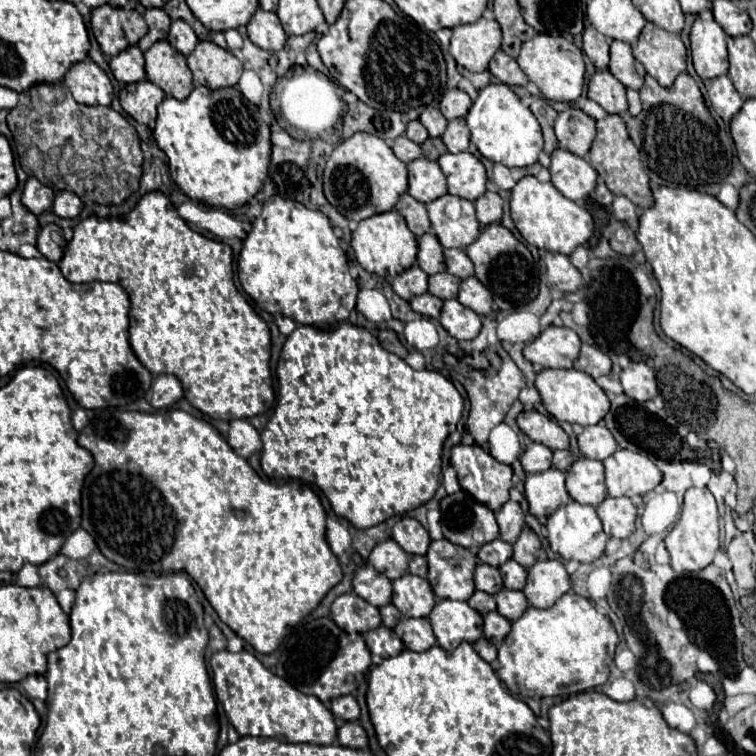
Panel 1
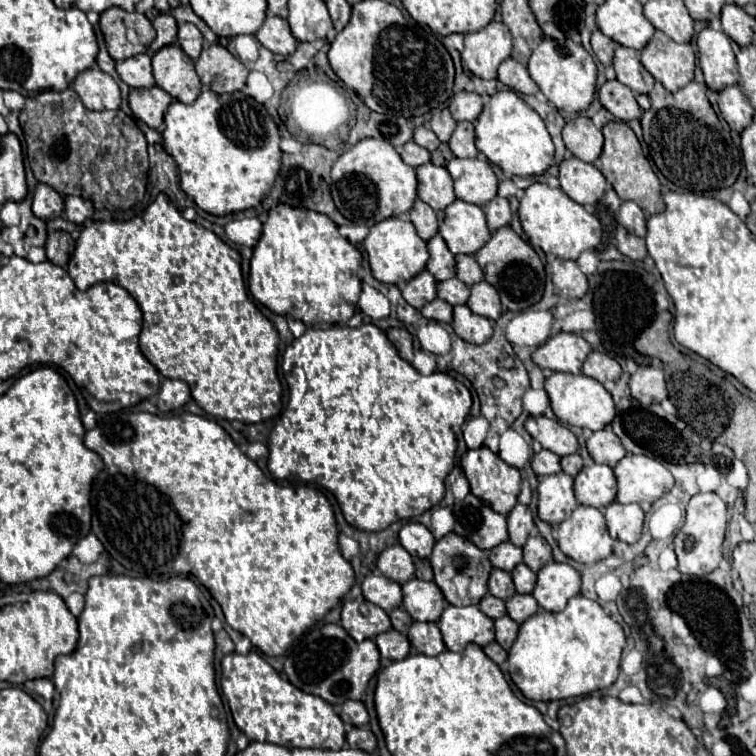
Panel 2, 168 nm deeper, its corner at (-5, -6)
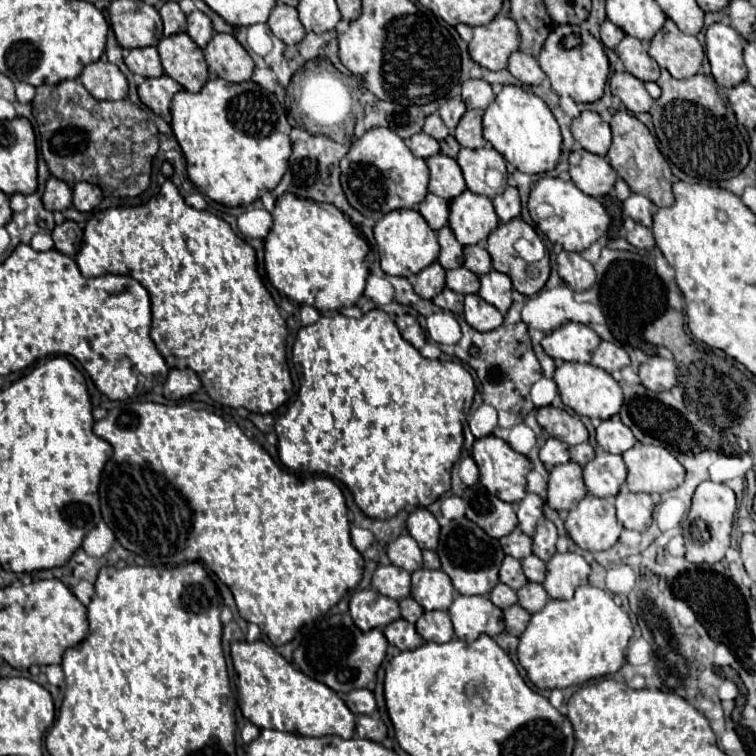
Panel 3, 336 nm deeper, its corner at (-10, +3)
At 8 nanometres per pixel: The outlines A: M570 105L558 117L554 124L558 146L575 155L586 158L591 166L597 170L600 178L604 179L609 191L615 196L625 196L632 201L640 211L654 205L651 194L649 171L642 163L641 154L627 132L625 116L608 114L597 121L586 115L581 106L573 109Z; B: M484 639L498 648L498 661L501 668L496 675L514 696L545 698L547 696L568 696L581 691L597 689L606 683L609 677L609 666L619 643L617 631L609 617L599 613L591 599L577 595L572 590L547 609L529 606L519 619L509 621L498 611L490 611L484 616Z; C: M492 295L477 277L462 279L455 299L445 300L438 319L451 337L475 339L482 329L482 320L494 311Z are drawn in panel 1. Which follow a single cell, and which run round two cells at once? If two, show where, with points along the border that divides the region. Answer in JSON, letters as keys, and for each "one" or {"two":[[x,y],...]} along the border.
{"A":{"two":[[596,121],[595,136],[585,154],[586,157]]},"B":{"two":[[512,622],[510,630],[502,640],[502,643],[497,647]]},"C":{"two":[[456,297],[463,305],[471,308],[482,317]]}}

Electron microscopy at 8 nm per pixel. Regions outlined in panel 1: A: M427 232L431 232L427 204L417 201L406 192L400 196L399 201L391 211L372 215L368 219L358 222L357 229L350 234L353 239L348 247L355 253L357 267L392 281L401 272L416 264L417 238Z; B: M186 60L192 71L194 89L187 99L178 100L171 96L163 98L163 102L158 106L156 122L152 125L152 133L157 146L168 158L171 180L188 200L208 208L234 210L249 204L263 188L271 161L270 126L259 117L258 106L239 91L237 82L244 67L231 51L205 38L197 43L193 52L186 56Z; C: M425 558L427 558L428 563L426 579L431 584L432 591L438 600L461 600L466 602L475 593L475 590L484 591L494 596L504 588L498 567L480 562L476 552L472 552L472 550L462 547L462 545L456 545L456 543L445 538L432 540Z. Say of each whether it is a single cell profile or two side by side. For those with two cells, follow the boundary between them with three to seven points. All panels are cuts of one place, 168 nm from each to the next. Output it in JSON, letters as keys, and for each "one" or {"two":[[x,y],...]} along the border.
{"A":{"two":[[394,208],[404,219],[416,238]]},"B":{"two":[[194,86],[204,85],[213,89],[224,86],[236,86]]},"C":{"two":[[479,561],[475,565],[473,574],[476,589]]}}

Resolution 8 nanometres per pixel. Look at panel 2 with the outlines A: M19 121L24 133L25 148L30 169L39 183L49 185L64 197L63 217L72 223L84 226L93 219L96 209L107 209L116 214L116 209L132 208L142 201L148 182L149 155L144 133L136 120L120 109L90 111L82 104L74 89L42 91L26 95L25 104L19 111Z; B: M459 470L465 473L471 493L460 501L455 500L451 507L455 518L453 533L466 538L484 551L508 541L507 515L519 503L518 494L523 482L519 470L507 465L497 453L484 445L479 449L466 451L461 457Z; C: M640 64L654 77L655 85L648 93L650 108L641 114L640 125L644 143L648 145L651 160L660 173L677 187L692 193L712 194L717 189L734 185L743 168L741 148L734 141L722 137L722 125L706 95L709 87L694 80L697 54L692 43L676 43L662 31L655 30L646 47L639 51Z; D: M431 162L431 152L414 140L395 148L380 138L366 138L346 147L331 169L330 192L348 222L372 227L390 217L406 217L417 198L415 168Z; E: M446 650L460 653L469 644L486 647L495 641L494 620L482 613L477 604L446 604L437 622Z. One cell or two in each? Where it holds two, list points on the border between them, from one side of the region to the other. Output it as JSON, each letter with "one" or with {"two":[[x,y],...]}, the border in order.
{"A":{"two":[[64,197],[66,195],[81,196],[86,198],[96,208]]},"B":{"two":[[471,494],[480,498],[493,510],[506,516]]},"C":{"two":[[694,81],[687,82],[675,91],[668,90],[659,82],[655,82]]},"D":{"two":[[397,148],[396,151],[399,156],[414,168]]},"E":"one"}

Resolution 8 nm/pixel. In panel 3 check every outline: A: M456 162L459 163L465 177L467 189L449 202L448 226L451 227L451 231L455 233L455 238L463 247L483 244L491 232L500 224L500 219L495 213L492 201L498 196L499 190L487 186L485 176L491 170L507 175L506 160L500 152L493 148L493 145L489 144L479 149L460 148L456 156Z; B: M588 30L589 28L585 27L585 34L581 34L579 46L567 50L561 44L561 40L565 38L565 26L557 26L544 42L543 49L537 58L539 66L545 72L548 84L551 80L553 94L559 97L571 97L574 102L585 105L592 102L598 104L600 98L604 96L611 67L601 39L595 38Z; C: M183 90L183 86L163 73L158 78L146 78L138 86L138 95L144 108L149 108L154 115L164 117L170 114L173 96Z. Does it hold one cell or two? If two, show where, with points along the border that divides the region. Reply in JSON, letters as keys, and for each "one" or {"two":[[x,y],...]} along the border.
{"A":{"two":[[467,189],[474,193],[486,195],[491,199]]},"B":"one","C":"one"}

